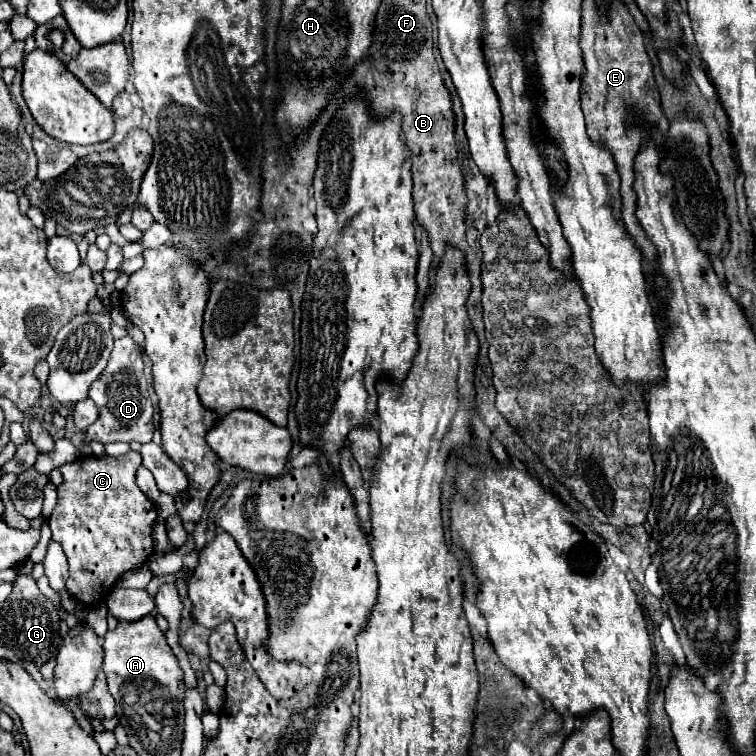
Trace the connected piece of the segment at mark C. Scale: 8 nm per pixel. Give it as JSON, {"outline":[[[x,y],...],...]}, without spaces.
{"outline":[[[130,450],[124,456],[78,456],[74,462],[60,466],[64,482],[58,486],[58,504],[50,518],[52,540],[60,542],[70,566],[68,592],[82,604],[94,606],[102,602],[118,578],[134,566],[144,564],[154,554],[152,526],[156,520],[154,504],[136,486],[136,470],[140,468],[140,454]]]}

